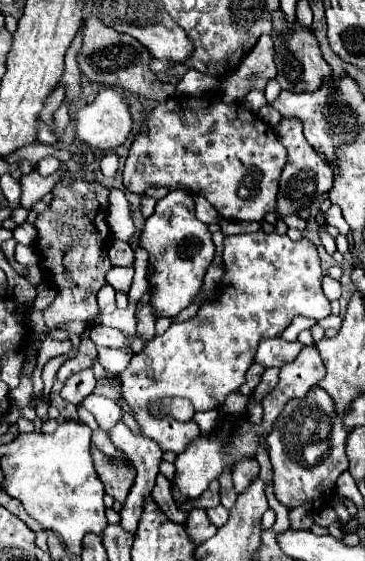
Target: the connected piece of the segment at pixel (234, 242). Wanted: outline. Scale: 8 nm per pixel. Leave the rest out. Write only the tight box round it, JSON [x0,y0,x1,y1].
[119,230,331,454]

